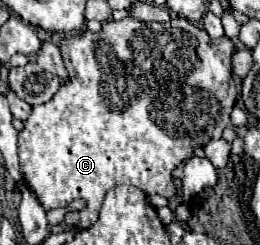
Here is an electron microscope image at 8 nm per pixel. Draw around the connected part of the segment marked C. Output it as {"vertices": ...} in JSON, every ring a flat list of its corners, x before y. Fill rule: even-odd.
{"vertices":[[126,17,122,21,104,21,102,31,92,33,92,31,84,31,84,33,74,33,74,35,66,35,60,41,60,53,64,59,64,65,70,73,70,83,62,83,60,89,54,93,54,97,44,103,44,105,34,105,30,117,24,121,24,129,18,133,18,155,20,155,20,167,24,173,24,181,28,183,28,187,36,193,36,197,40,199,44,209,54,209,54,207,64,207,68,205,72,199,82,197,88,205,84,211,80,213,68,213,64,223,78,227,78,229,88,229,92,223,96,223,98,219,98,209,100,203,106,195,108,189,112,189,114,185,136,185,140,189,146,191,146,195,162,195,162,197,172,197,176,193,176,187,172,183,172,171,188,159,188,155,192,157,194,147,208,143,208,139,220,137,224,127,230,123,230,111,236,103,238,91,236,91,236,83,232,77,232,55,236,51,236,45,224,35,220,39,212,39,208,37,208,33,198,27,196,23,188,23,188,19,184,17,172,17,168,23,144,23,138,21,134,17],[116,59,124,65,120,69,116,69]]}

